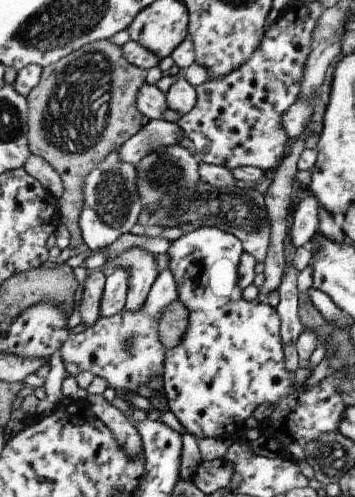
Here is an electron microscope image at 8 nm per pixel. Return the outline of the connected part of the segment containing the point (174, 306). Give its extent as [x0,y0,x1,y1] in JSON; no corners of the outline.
[157,300,188,350]

